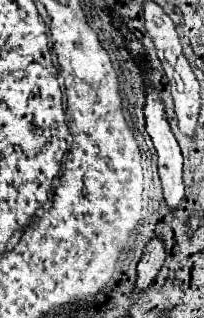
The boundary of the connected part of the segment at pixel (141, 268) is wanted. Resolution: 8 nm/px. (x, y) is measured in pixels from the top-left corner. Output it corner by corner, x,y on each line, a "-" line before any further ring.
153,238
145,250
143,250
143,256
137,264
137,282
135,282
135,294
141,294
145,292
151,282
155,280
161,264
165,260
165,248
163,248
163,242
161,238

